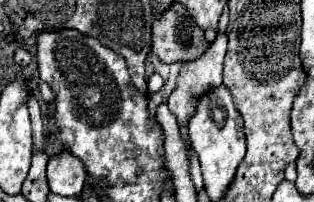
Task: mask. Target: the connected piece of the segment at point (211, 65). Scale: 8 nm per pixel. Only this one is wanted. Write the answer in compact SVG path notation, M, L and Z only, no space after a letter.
M224 30L218 32L216 42L212 42L212 46L196 62L188 62L180 68L176 88L168 96L168 108L176 116L176 120L180 122L180 134L184 134L184 142L188 142L188 128L186 126L188 126L188 118L192 118L192 114L196 110L196 98L208 94L210 90L214 90L222 84L222 62L224 62L224 54L226 54L226 42L228 42L228 34Z

